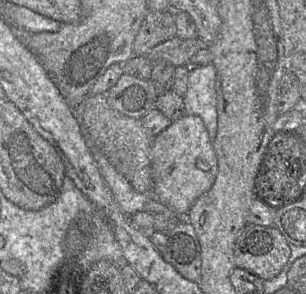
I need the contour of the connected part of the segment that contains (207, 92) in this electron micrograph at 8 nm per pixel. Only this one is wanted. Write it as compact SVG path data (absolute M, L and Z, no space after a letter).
M213 63L190 70L187 92L183 97L185 114L199 116L208 131L211 141L217 134L216 68Z

